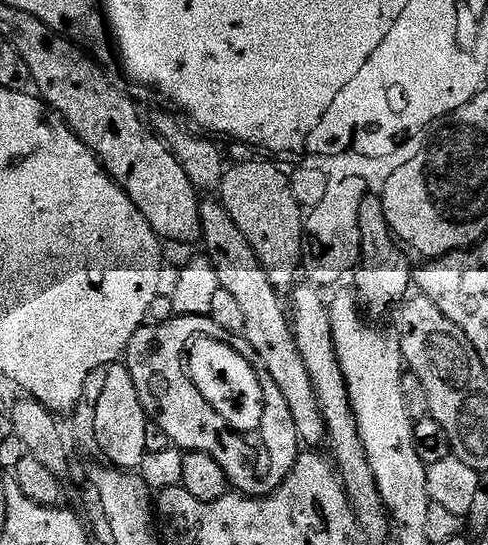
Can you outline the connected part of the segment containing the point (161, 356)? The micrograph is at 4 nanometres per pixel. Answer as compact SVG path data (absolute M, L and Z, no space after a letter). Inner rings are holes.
M174 315L169 321L158 321L156 323L146 323L142 325L139 331L131 339L131 343L125 349L123 363L131 371L131 379L135 379L135 391L139 391L139 399L145 408L145 416L149 420L159 423L163 431L167 431L170 442L176 448L190 453L206 453L211 455L219 463L224 473L228 477L230 486L241 493L242 496L264 497L269 496L277 490L282 482L287 479L287 475L293 469L299 456L299 438L295 419L291 411L285 408L283 395L277 388L271 387L267 391L267 423L262 429L257 429L253 437L237 437L237 429L253 429L257 421L249 421L253 413L261 413L265 405L245 405L245 401L237 401L233 397L233 402L229 406L221 405L221 409L211 407L201 394L202 386L205 379L217 378L221 381L221 387L225 388L224 381L245 381L245 377L255 377L257 374L256 366L251 365L237 350L245 349L247 342L244 336L223 331L219 323L215 323L210 317L183 317ZM196 337L206 337L205 355L197 355L189 363L189 373L185 370L185 348L192 343Z

